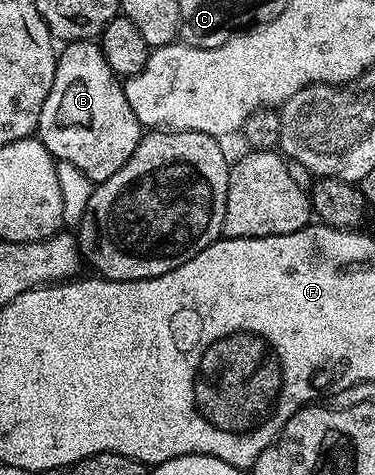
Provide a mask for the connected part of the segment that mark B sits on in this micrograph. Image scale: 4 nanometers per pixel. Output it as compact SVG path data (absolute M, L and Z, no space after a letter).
M71 41L67 47L58 52L56 76L53 77L53 89L41 108L37 137L45 145L45 149L57 161L69 161L69 165L77 165L85 177L89 177L92 184L104 183L137 149L141 138L141 124L133 113L129 101L123 92L123 83L120 76L109 69L103 56L103 48L95 41Z

